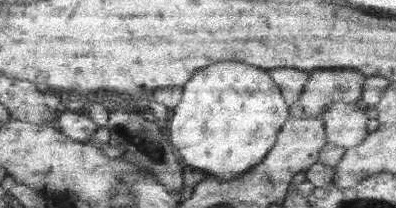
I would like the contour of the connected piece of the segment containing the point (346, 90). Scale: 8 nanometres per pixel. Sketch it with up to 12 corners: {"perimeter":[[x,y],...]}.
{"perimeter":[[316,68],[291,117],[316,119],[329,105],[357,103],[367,76]]}

